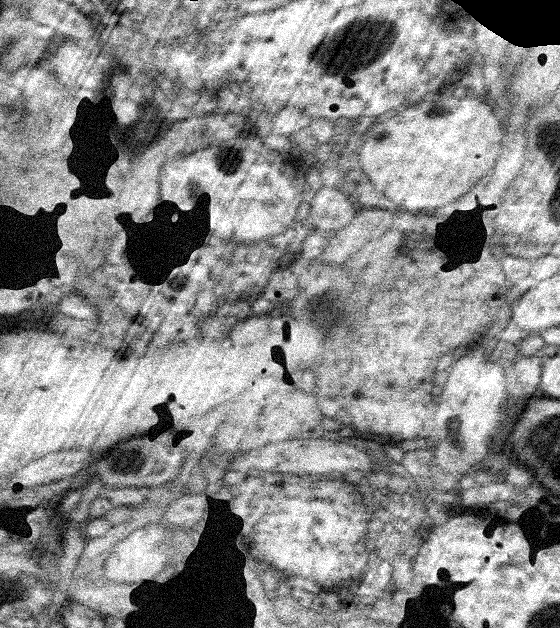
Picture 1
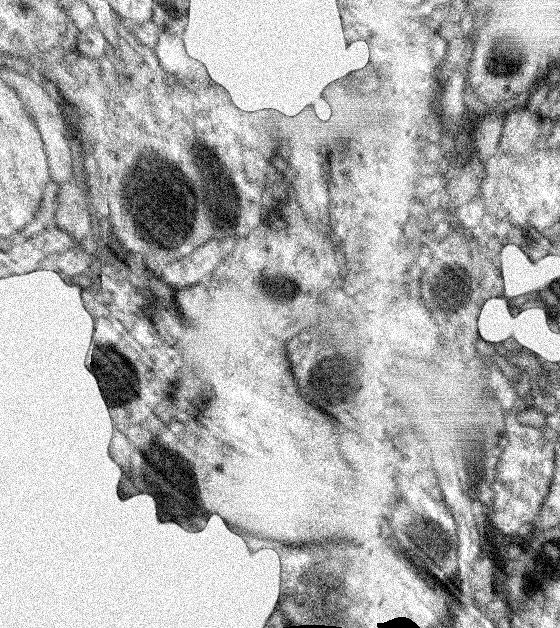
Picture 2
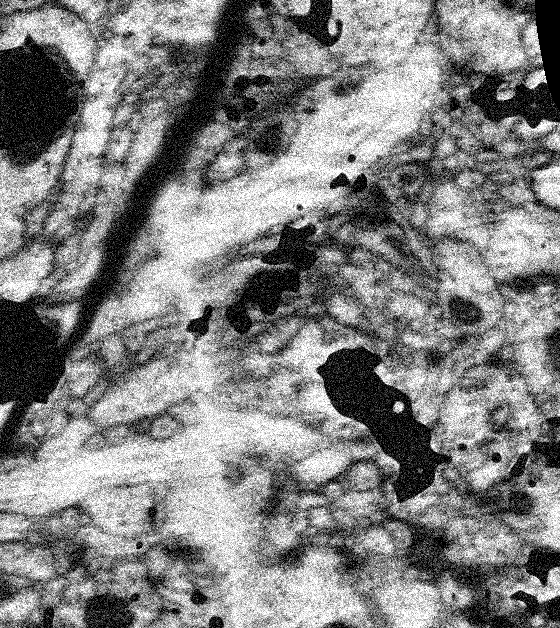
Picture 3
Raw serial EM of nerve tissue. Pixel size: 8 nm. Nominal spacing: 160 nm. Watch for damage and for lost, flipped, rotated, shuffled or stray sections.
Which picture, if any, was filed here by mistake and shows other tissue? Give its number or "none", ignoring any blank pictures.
none

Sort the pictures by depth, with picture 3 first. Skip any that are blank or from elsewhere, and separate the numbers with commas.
3, 1, 2

